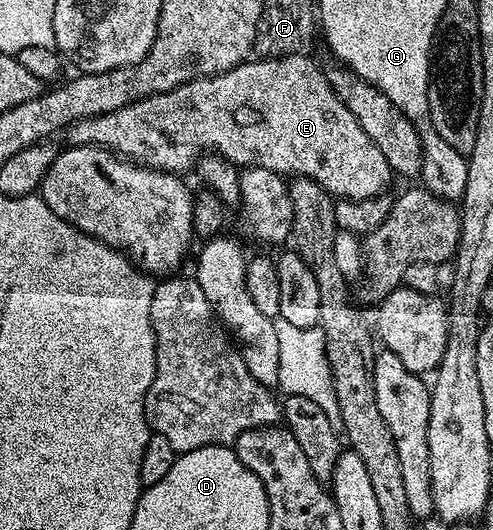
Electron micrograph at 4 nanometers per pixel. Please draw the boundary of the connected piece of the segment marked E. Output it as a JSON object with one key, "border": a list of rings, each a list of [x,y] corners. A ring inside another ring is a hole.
{"border":[[[289,53],[286,57],[249,59],[225,73],[199,77],[197,81],[135,101],[118,111],[75,121],[66,130],[67,144],[96,145],[138,165],[177,175],[188,175],[191,169],[193,172],[202,155],[223,157],[234,166],[248,167],[253,164],[252,153],[256,157],[265,153],[267,164],[276,173],[314,179],[333,198],[362,201],[381,196],[387,190],[384,188],[394,181],[392,169],[382,151],[374,147],[370,135],[358,127],[358,119],[354,119],[342,99],[338,99],[330,87],[327,72],[310,58],[303,53]]]}

